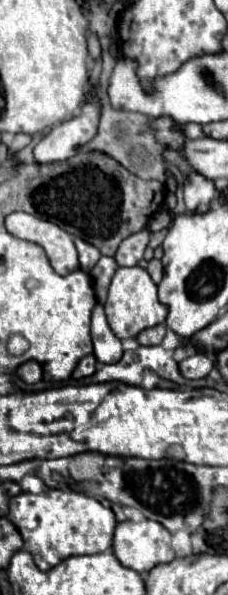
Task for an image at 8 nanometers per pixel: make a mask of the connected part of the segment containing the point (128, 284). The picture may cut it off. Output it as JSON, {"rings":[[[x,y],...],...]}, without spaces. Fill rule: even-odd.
{"rings":[[[135,265],[135,267],[119,267],[115,271],[111,287],[109,287],[109,297],[105,301],[105,315],[113,333],[119,339],[137,337],[143,329],[163,323],[167,319],[167,313],[169,309],[159,301],[157,285],[153,283],[147,269]]]}

